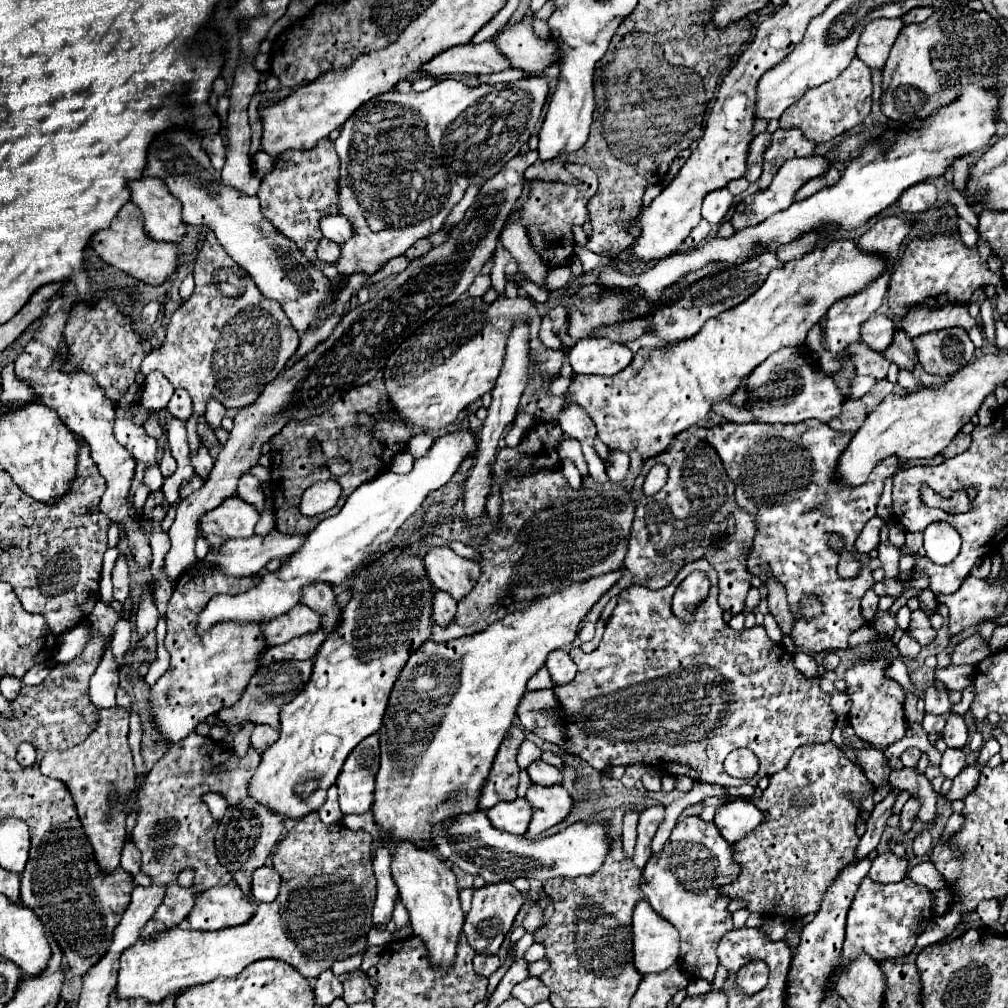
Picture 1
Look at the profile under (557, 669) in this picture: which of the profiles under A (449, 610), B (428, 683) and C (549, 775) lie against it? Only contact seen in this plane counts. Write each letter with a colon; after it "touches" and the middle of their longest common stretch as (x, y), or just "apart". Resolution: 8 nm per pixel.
A: apart
B: touches (551, 652)
C: apart

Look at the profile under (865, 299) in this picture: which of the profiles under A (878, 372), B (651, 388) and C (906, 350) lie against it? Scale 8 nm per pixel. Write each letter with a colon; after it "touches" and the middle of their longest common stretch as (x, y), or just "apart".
A: touches (848, 345)
B: touches (855, 292)
C: apart

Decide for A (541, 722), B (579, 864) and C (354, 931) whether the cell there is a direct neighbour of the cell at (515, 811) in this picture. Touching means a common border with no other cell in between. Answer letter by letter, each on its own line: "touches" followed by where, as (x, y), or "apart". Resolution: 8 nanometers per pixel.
A: apart
B: touches (500, 829)
C: apart

